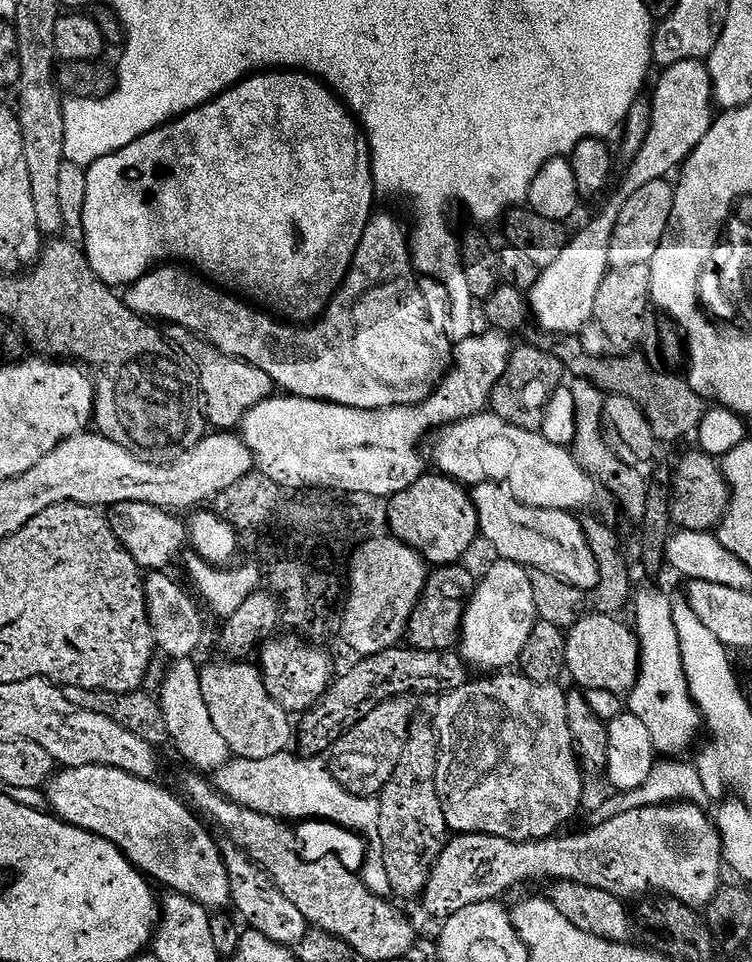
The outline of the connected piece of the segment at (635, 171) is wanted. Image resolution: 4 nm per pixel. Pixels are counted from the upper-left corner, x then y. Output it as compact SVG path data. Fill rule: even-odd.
M687 60L686 62L678 62L674 66L663 69L659 73L660 81L656 84L656 97L651 97L652 105L652 125L650 126L650 134L646 134L646 142L642 146L642 150L638 150L636 156L631 157L628 173L624 176L624 193L625 197L630 197L638 190L642 190L642 186L646 186L655 180L663 180L669 174L675 173L677 169L683 165L690 153L696 149L698 142L702 142L702 138L706 138L706 134L710 130L714 119L714 101L712 99L712 79L708 73L708 65L702 60Z

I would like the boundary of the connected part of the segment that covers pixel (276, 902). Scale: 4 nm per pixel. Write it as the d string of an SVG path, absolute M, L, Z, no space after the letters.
M228 846L223 849L224 865L230 878L231 907L240 911L239 919L253 932L266 934L270 942L278 942L285 946L295 946L302 942L302 938L310 930L308 921L302 918L302 910L278 890L278 886L257 864L252 863L241 848Z

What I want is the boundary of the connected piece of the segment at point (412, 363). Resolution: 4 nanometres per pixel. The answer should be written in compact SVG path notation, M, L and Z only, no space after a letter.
M388 212L382 213L381 216L380 213L373 215L372 219L368 221L366 230L362 234L362 242L358 242L358 250L354 254L346 278L340 284L340 289L337 290L336 295L333 296L327 308L325 308L324 315L307 326L293 326L291 323L281 322L279 319L269 315L267 311L257 310L251 303L213 286L207 279L201 278L191 271L188 271L189 273L183 272L180 268L183 267L156 266L149 270L140 280L127 285L125 292L128 293L123 293L122 299L127 304L128 309L135 312L137 316L143 316L149 321L160 322L156 320L165 320L165 325L176 325L185 328L196 336L200 336L208 344L214 345L218 350L222 350L228 356L233 356L239 360L244 360L247 364L258 366L258 370L266 370L266 374L270 374L270 378L275 382L277 389L283 390L285 393L301 396L307 400L324 400L327 404L341 404L347 408L357 408L358 410L382 410L383 408L397 408L398 406L411 408L420 404L426 398L430 398L430 394L444 381L444 377L448 375L448 369L452 367L454 348L451 343L448 345L447 338L436 329L436 324L432 321L431 314L428 313L428 300L424 297L423 290L420 289L419 282L421 283L421 281L418 279L416 266L412 263L409 229L404 229Z

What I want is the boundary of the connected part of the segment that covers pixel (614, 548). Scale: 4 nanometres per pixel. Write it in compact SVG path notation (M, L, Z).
M584 514L579 517L582 530L588 539L590 550L594 552L594 562L598 562L598 574L600 581L594 590L583 592L572 584L565 584L556 576L551 576L545 572L533 571L530 575L530 586L534 586L534 606L537 617L550 626L558 626L565 630L574 627L584 616L592 614L620 614L624 608L624 603L629 603L634 592L632 576L628 573L628 564L624 561L624 556L620 553L620 540L616 537L616 532L608 524L603 524L600 520L595 520L592 514Z

